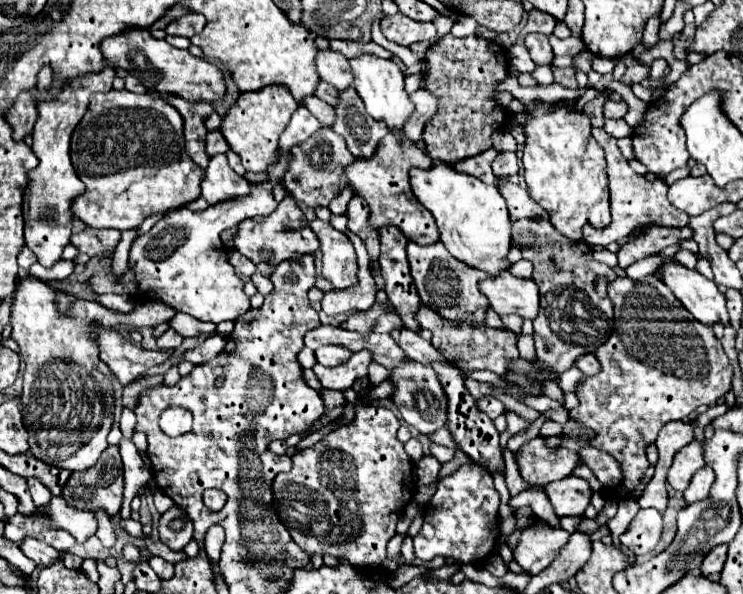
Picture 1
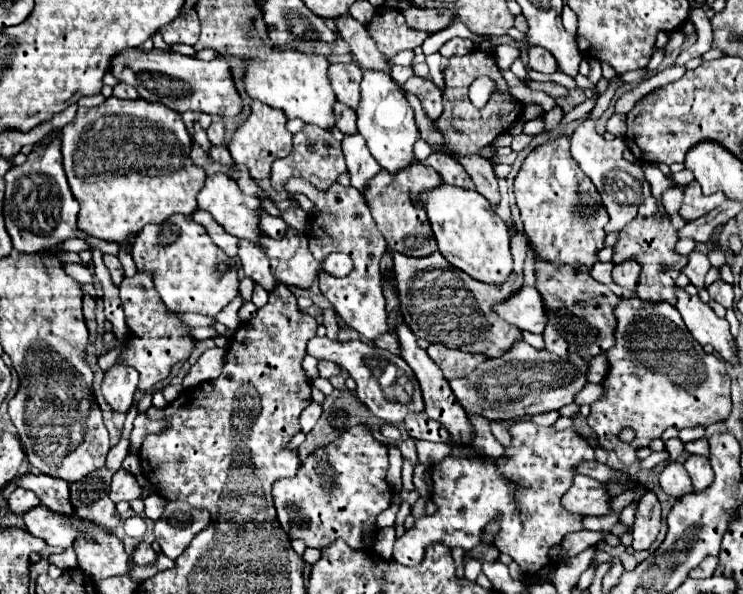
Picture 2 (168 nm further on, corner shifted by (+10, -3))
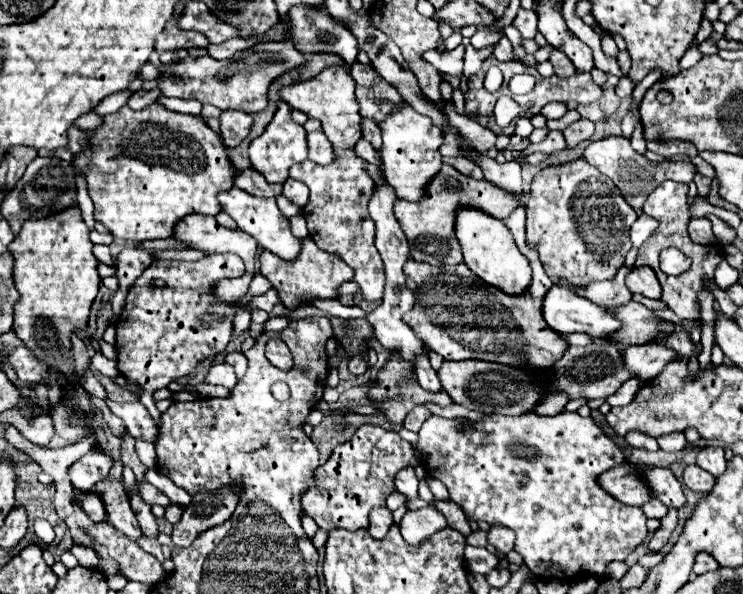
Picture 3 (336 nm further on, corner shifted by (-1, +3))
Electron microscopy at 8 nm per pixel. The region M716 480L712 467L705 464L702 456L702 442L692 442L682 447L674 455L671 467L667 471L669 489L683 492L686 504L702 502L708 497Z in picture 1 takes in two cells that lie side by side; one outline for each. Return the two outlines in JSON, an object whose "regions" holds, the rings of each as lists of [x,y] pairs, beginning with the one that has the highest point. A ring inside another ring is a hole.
{"regions":[[[[692,442],[682,447],[674,455],[671,467],[667,471],[667,484],[669,489],[684,492],[690,486],[692,476],[705,464],[702,456],[702,442]]],[[[704,464],[702,468],[698,469],[695,475],[692,476],[690,486],[683,492],[686,504],[702,502],[703,499],[706,499],[714,480],[716,480],[716,475],[712,467]]]]}

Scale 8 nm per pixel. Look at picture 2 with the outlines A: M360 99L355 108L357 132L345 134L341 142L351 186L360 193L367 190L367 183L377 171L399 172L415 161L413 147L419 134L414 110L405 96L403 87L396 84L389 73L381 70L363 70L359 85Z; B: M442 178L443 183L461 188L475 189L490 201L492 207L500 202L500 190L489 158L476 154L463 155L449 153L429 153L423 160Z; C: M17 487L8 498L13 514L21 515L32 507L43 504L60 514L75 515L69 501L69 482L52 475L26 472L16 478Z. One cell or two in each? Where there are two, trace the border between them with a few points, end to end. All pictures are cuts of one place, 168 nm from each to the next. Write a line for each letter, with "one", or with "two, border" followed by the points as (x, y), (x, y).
A: two, border (357, 130), (364, 138), (369, 152), (381, 168)
B: two, border (449, 154), (461, 164), (475, 188)
C: two, border (19, 487), (29, 489), (41, 503)

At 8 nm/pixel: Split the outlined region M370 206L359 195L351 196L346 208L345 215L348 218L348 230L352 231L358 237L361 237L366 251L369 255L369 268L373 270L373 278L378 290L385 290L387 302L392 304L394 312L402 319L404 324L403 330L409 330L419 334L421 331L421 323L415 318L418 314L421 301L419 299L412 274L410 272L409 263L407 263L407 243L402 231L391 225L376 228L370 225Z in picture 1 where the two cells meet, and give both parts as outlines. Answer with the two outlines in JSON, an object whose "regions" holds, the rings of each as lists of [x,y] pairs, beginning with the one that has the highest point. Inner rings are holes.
{"regions":[[[[359,195],[351,196],[345,215],[348,218],[348,230],[361,237],[369,255],[369,268],[373,270],[373,278],[378,290],[385,290],[385,282],[381,276],[379,262],[380,240],[379,228],[370,225],[370,206]]],[[[391,225],[379,228],[379,240],[381,246],[379,262],[381,276],[385,282],[387,302],[392,304],[394,312],[402,319],[402,323],[404,324],[403,330],[409,330],[419,334],[421,331],[421,323],[417,321],[415,314],[418,314],[421,301],[410,272],[409,263],[407,263],[407,243],[409,240],[406,239],[402,231]]]]}

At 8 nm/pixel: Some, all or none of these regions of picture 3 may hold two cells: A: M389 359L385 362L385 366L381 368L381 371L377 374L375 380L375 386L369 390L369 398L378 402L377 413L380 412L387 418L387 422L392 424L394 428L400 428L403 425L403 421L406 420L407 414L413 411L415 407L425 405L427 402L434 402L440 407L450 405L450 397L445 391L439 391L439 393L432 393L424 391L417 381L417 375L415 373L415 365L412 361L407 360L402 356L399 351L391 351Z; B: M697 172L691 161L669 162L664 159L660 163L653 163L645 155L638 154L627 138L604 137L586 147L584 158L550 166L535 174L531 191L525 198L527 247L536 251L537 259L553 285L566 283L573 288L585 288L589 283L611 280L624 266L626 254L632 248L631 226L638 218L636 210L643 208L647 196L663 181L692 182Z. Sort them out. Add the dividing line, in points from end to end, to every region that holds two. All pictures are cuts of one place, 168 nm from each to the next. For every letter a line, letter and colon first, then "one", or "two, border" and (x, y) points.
A: one
B: two, border (584, 157), (610, 179), (622, 197), (635, 210)

